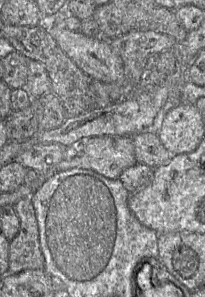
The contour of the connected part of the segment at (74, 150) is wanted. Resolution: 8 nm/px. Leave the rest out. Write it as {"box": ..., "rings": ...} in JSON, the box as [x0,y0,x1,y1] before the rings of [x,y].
{"box":[56,136,137,179],"rings":[[[99,136],[82,139],[66,147],[63,159],[56,165],[56,172],[73,168],[93,170],[109,179],[117,179],[128,167],[137,163],[132,136]]]}

